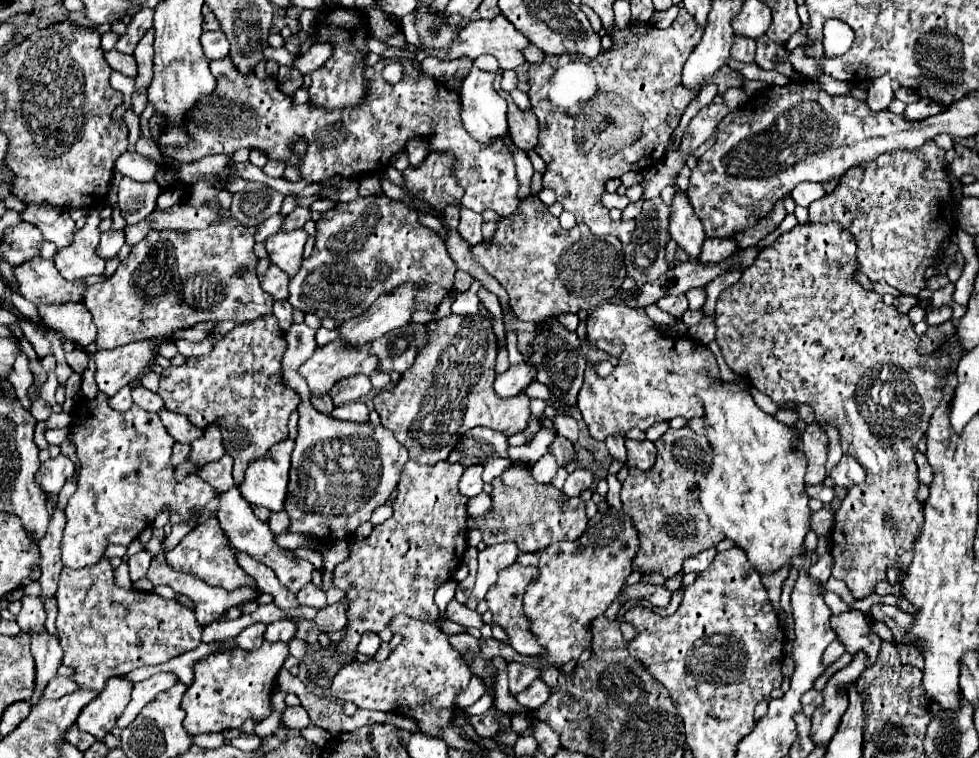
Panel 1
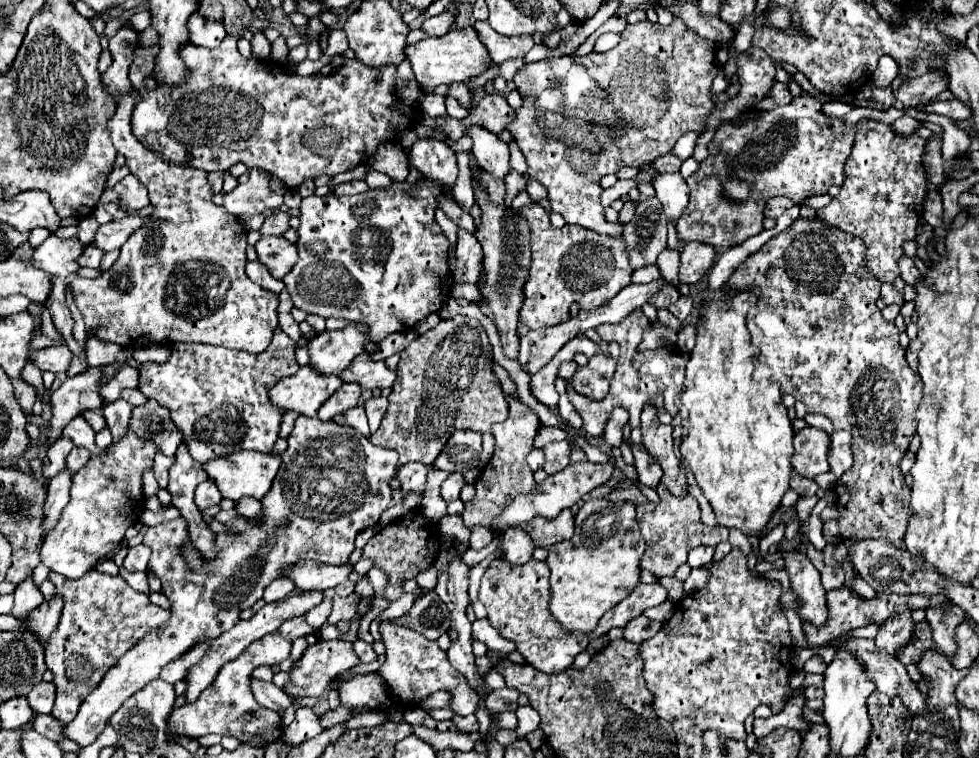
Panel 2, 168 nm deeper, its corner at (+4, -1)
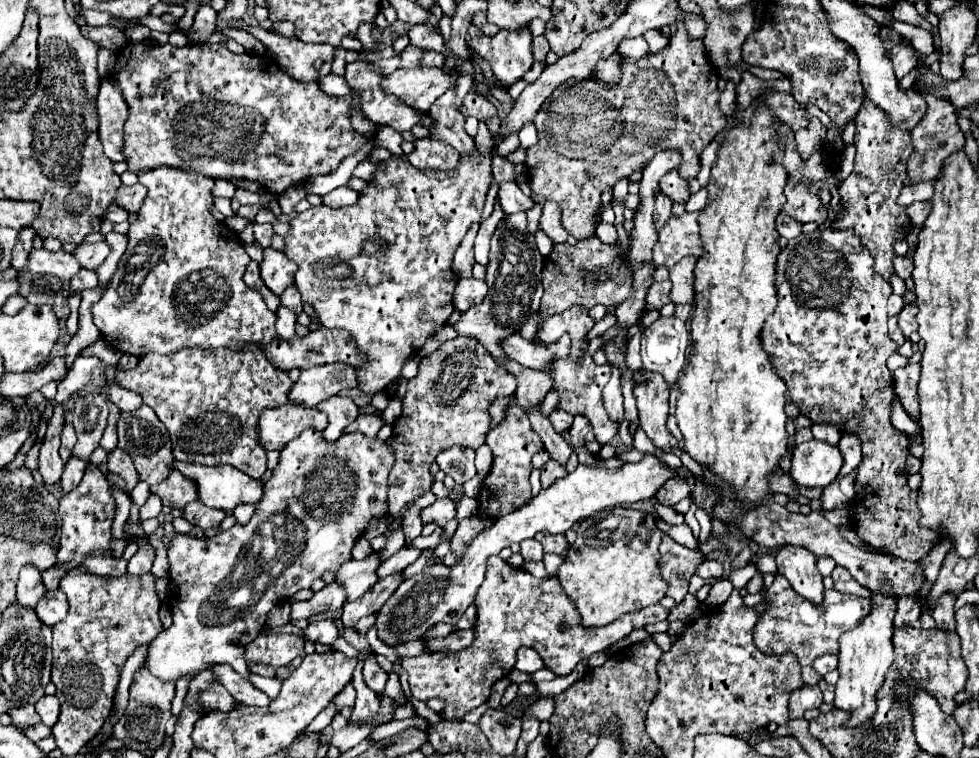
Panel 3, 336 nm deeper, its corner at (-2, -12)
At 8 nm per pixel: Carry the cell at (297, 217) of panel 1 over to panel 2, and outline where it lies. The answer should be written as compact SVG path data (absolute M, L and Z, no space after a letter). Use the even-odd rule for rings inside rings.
M276 211L274 215L264 219L264 223L260 227L260 233L262 235L282 235L288 229L288 219L290 219L288 213Z

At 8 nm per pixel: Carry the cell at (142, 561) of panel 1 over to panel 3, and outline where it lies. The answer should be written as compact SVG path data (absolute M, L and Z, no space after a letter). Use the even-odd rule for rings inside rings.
M146 544L128 562L128 572L130 574L148 574L152 568L152 562L154 562L154 548Z

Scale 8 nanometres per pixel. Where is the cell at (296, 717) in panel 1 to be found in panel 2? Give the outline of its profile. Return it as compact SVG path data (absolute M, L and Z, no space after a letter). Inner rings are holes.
M252 677L252 695L256 697L256 701L272 711L284 713L284 709L292 703L286 693L282 689L278 689L274 683L266 683L266 681L258 681Z

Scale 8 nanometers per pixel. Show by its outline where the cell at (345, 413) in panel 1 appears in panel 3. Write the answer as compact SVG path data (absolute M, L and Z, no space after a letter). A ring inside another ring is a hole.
M360 414L344 432L362 432L364 436L372 438L384 426L384 420L378 414Z

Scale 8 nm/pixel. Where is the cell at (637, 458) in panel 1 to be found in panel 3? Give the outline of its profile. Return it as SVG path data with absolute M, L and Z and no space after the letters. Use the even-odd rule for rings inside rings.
M670 478L666 484L662 484L662 488L656 492L656 498L660 504L664 506L674 506L676 502L680 502L682 498L690 496L690 488L686 484L686 480L678 480L678 478Z

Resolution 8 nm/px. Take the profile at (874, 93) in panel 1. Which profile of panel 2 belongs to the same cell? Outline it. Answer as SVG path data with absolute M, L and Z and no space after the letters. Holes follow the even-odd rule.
M882 55L880 61L878 61L878 67L876 71L872 73L872 81L870 85L872 87L888 87L898 75L898 65L896 61L890 57L890 55Z

